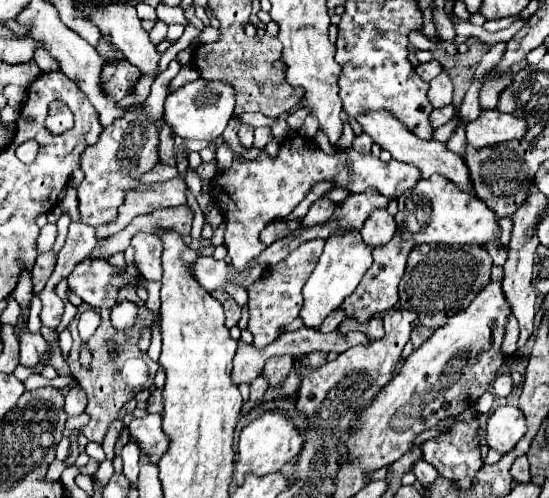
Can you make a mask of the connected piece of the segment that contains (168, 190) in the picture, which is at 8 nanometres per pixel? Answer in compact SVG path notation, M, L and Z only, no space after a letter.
M181 176L171 178L167 182L159 182L159 184L139 184L135 190L127 194L123 206L119 208L119 218L115 220L115 224L97 228L99 238L107 238L123 230L139 214L147 214L157 208L171 208L171 206L187 204L185 192L187 192L187 182Z

